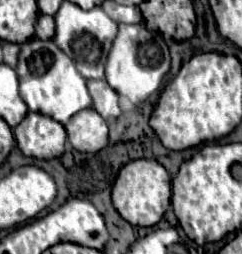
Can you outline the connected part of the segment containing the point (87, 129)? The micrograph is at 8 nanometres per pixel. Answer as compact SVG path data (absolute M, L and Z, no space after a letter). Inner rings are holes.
M92 107L72 117L66 123L66 133L72 147L84 153L98 153L108 145L108 123Z

